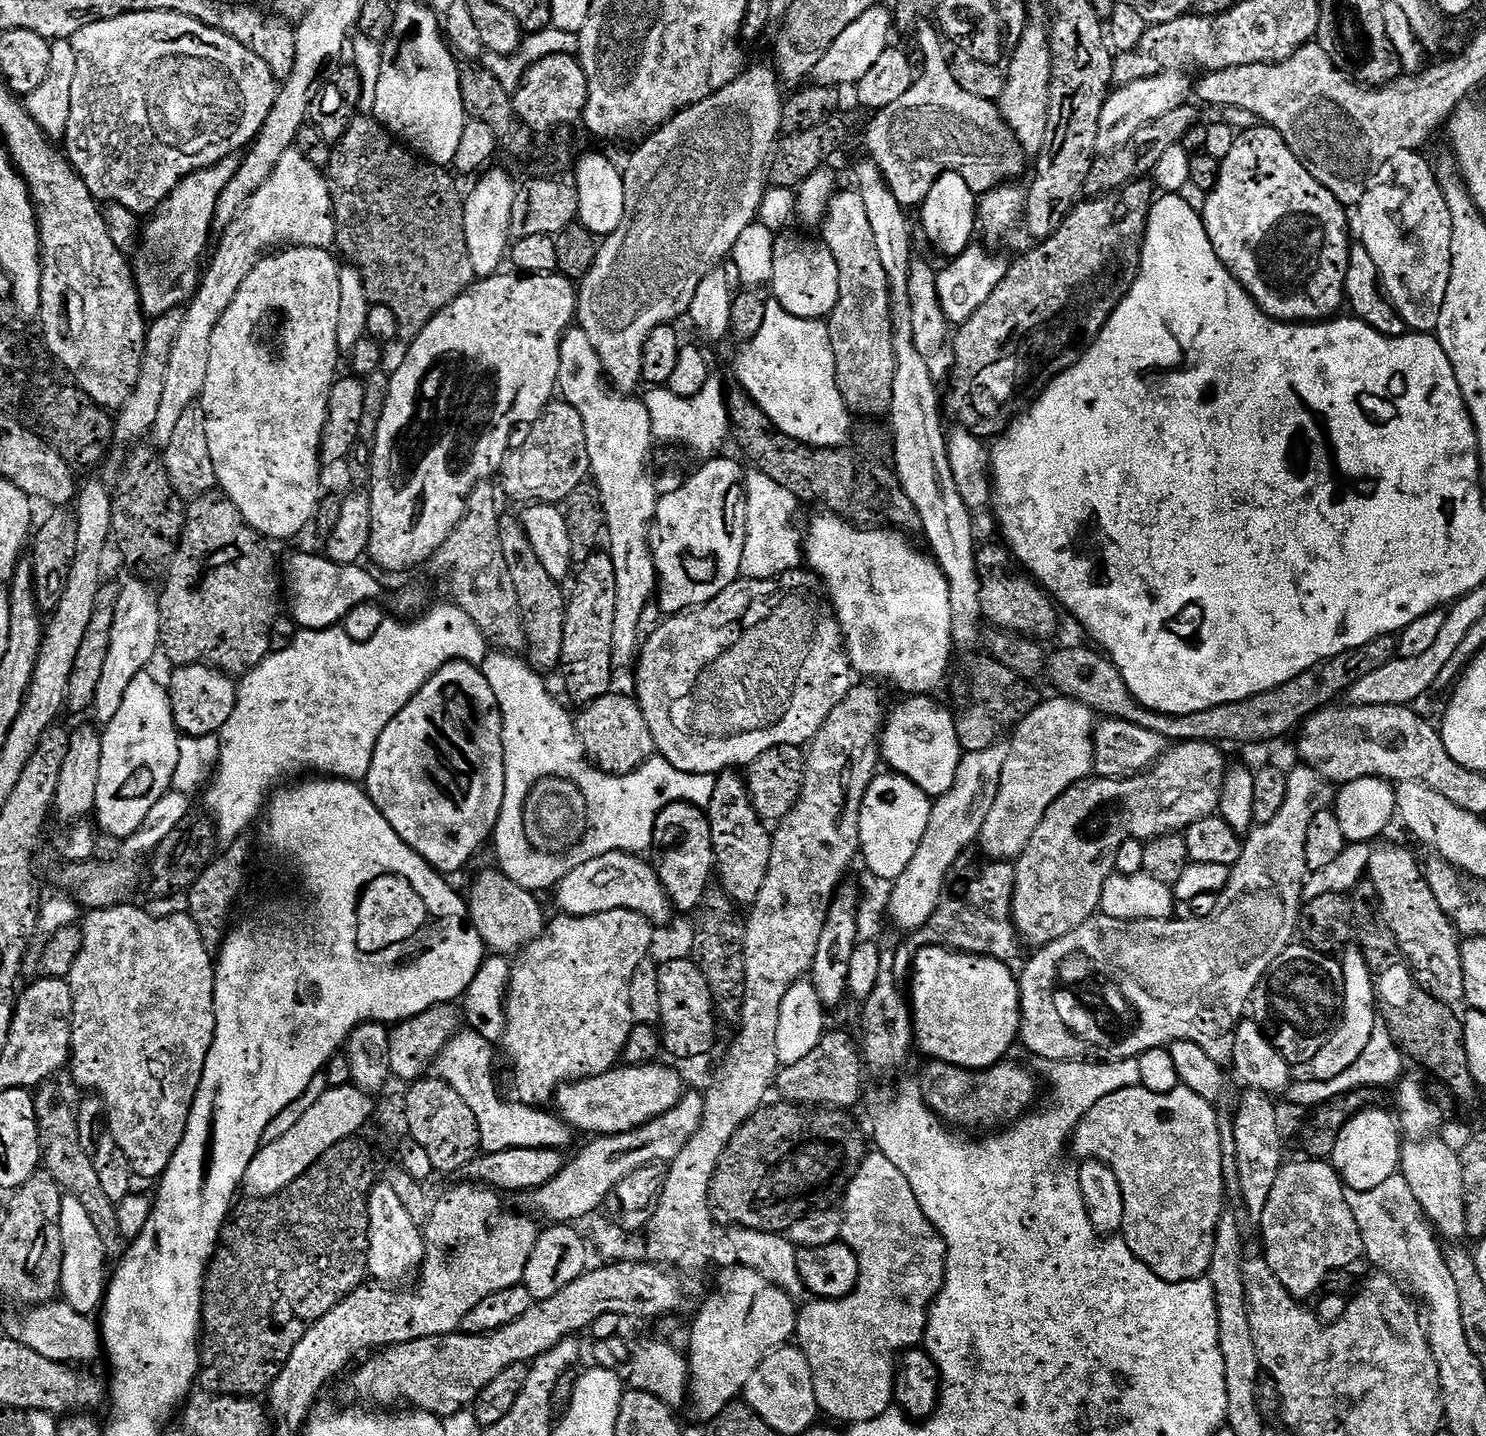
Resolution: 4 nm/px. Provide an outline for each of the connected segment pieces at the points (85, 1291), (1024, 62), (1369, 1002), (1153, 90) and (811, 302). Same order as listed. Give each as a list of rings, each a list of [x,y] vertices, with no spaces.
[[[68,1198],[62,1206],[62,1242],[64,1243],[64,1261],[62,1262],[62,1278],[60,1292],[63,1303],[69,1304],[74,1310],[92,1314],[101,1307],[106,1291],[106,1257],[102,1238],[98,1238],[98,1230],[90,1222],[90,1214],[86,1214],[86,1206],[82,1202]]]
[[[1035,22],[1024,29],[1022,38],[1014,45],[1012,61],[1006,67],[1005,88],[998,99],[998,107],[1004,121],[1012,127],[1013,134],[1029,157],[1040,155],[1046,142],[1046,122],[1050,110],[1050,86],[1052,85],[1052,42],[1050,32]]]
[[[1356,946],[1349,947],[1343,953],[1342,963],[1344,965],[1344,1011],[1336,1031],[1332,1033],[1326,1046],[1322,1046],[1322,1050],[1318,1050],[1318,1054],[1310,1065],[1311,1075],[1318,1080],[1337,1078],[1338,1075],[1350,1069],[1350,1066],[1358,1061],[1366,1046],[1369,1045],[1378,1021],[1376,992],[1372,989],[1374,973],[1368,968],[1361,949]]]
[[[1183,71],[1158,73],[1148,80],[1117,87],[1102,106],[1102,118],[1098,120],[1097,153],[1107,154],[1126,146],[1126,142],[1130,142],[1130,138],[1138,134],[1142,126],[1162,118],[1162,114],[1170,114],[1170,110],[1186,103],[1194,88],[1193,81],[1188,81],[1186,77]]]
[[[796,230],[779,233],[774,242],[774,274],[770,292],[775,303],[798,318],[824,320],[831,317],[838,302],[838,262],[834,262],[834,254],[830,254],[819,239],[799,236]]]

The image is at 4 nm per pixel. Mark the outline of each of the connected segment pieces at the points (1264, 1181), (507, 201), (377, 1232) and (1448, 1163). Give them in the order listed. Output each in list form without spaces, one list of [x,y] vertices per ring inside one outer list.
[[[1247,1089],[1242,1096],[1236,1116],[1233,1117],[1235,1126],[1236,1168],[1240,1178],[1238,1187],[1244,1195],[1244,1204],[1254,1214],[1260,1214],[1266,1208],[1269,1201],[1270,1190],[1277,1181],[1281,1167],[1284,1165],[1282,1152],[1284,1150],[1282,1134],[1280,1132],[1280,1120],[1275,1104],[1265,1093],[1256,1089]]]
[[[485,171],[475,181],[477,184],[473,186],[472,193],[467,193],[464,202],[466,246],[470,250],[470,262],[474,262],[474,270],[477,277],[480,278],[497,275],[501,271],[500,263],[503,260],[505,263],[506,257],[509,255],[512,211],[518,187],[517,181],[512,181],[506,173],[492,171]]]
[[[387,1182],[375,1185],[368,1196],[368,1271],[378,1282],[404,1280],[415,1273],[424,1262],[424,1234],[421,1225],[406,1214],[406,1206],[398,1199],[398,1194],[390,1190]]]
[[[1438,1138],[1407,1141],[1401,1149],[1401,1175],[1410,1182],[1414,1198],[1418,1198],[1420,1211],[1445,1241],[1460,1242],[1468,1236],[1466,1226],[1466,1194],[1464,1193],[1464,1171],[1460,1155]]]

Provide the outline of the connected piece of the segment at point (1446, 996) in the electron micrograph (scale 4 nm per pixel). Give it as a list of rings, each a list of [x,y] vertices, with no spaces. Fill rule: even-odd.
[[[1384,844],[1381,848],[1376,846],[1372,848],[1366,876],[1376,887],[1380,909],[1400,944],[1403,959],[1408,964],[1412,963],[1413,970],[1420,975],[1419,983],[1444,1004],[1456,1006],[1458,1002],[1461,1003],[1464,1000],[1464,967],[1460,957],[1462,940],[1448,921],[1442,906],[1438,906],[1438,898],[1434,898],[1434,890],[1430,890],[1424,877],[1421,861],[1416,861],[1415,854],[1408,848],[1399,848],[1396,844]]]

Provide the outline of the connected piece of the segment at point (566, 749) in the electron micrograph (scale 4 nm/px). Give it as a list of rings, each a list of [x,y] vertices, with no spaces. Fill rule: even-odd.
[[[503,650],[489,651],[482,665],[485,678],[494,690],[494,698],[502,714],[502,738],[504,739],[504,761],[506,762],[506,794],[502,802],[500,817],[496,823],[494,844],[496,840],[496,860],[500,871],[504,872],[512,882],[518,882],[526,890],[537,894],[551,893],[556,885],[578,866],[590,862],[594,858],[602,858],[602,854],[611,852],[630,852],[644,854],[647,848],[653,847],[654,822],[658,814],[666,806],[674,802],[686,802],[695,808],[707,809],[710,798],[714,798],[716,776],[702,774],[686,774],[678,770],[669,760],[659,754],[652,755],[641,768],[625,776],[614,776],[596,767],[593,761],[584,754],[580,736],[576,732],[573,713],[568,713],[554,697],[548,693],[548,684],[539,671],[533,669],[527,659],[517,658]],[[557,776],[563,780],[574,782],[582,790],[582,798],[586,798],[586,830],[579,844],[563,854],[539,852],[528,840],[524,831],[524,806],[532,788],[542,780]]]

